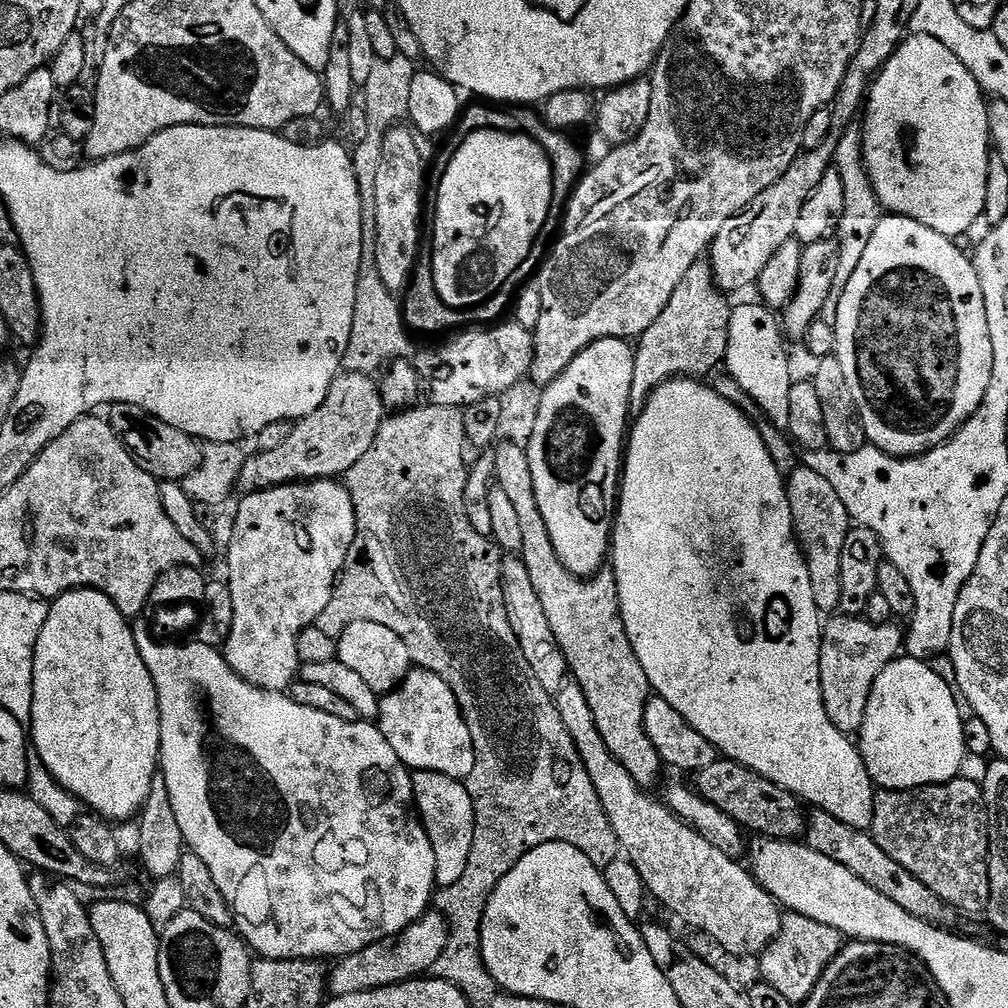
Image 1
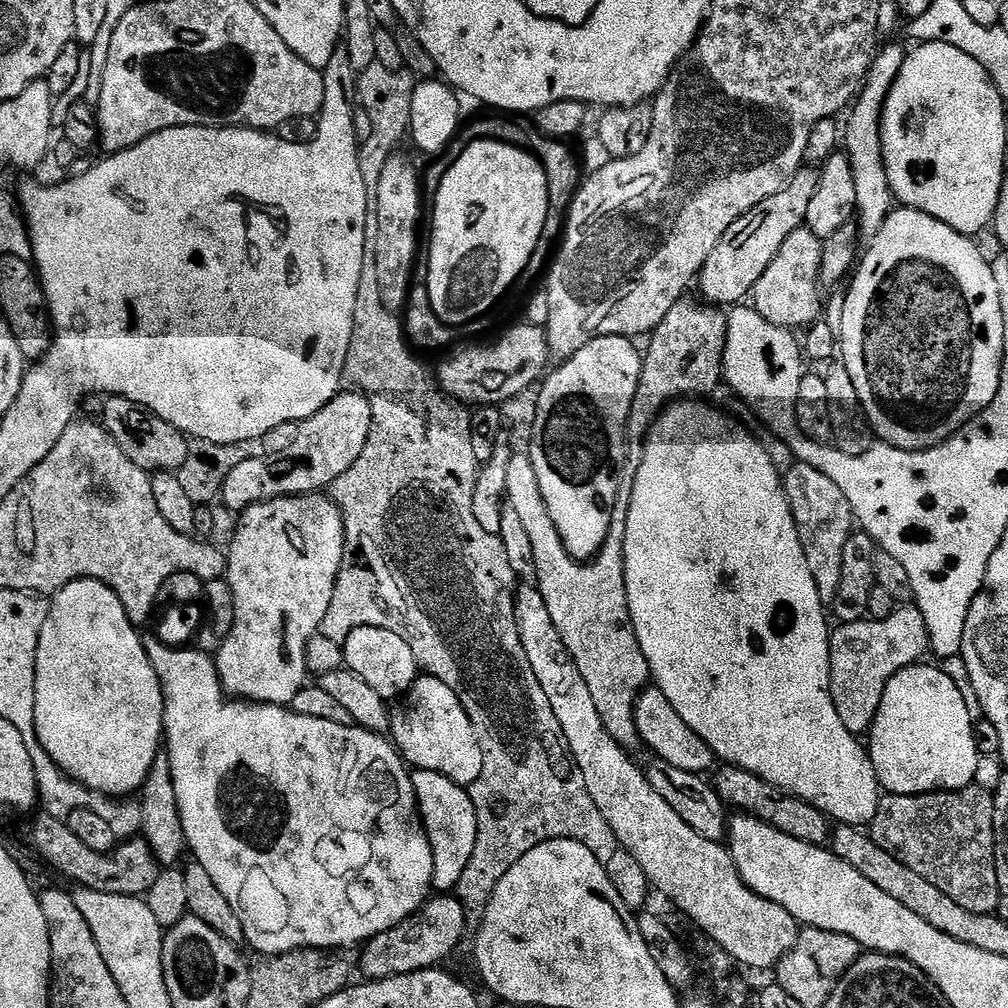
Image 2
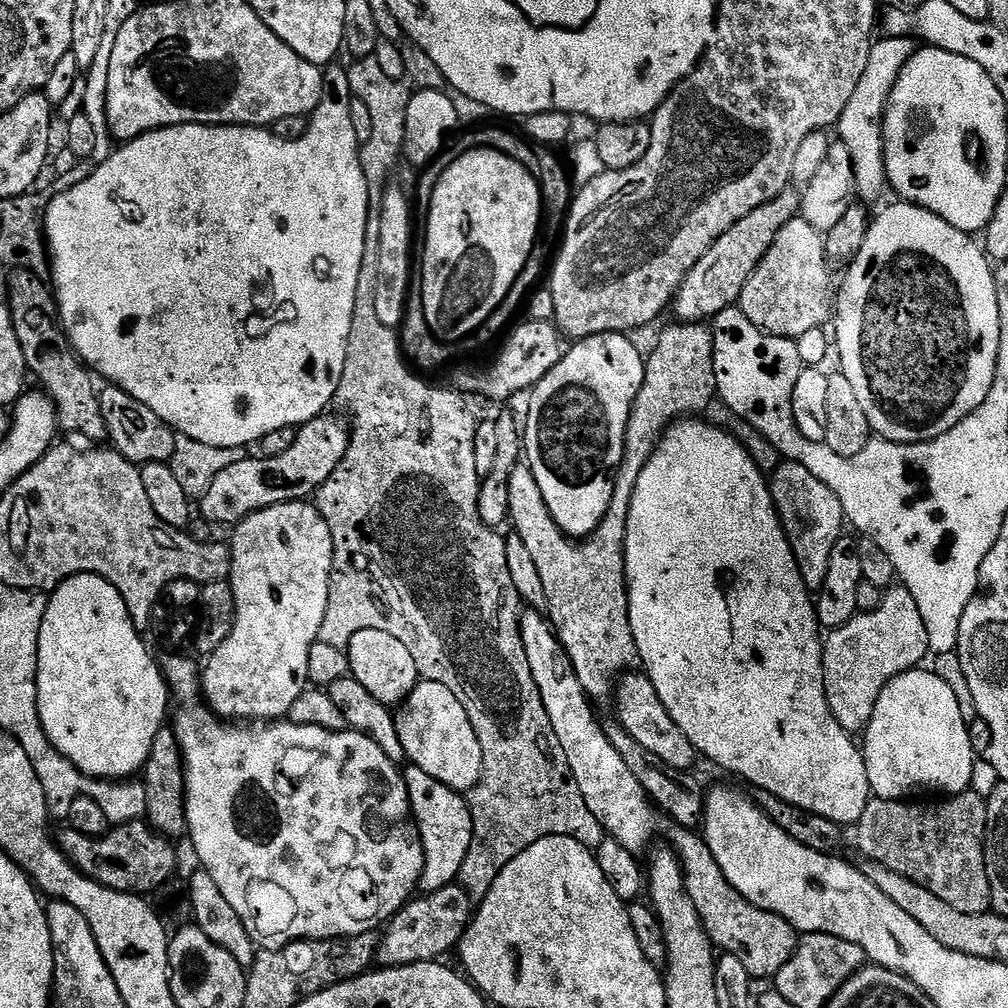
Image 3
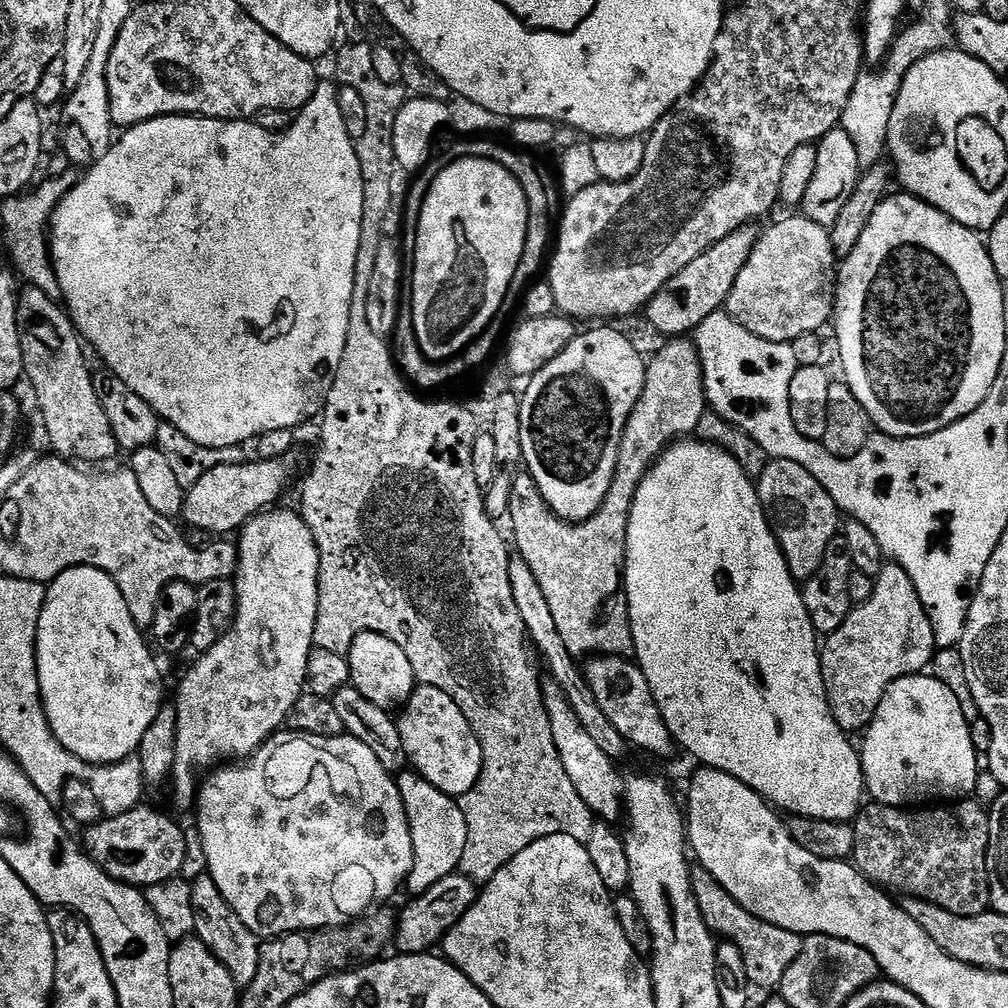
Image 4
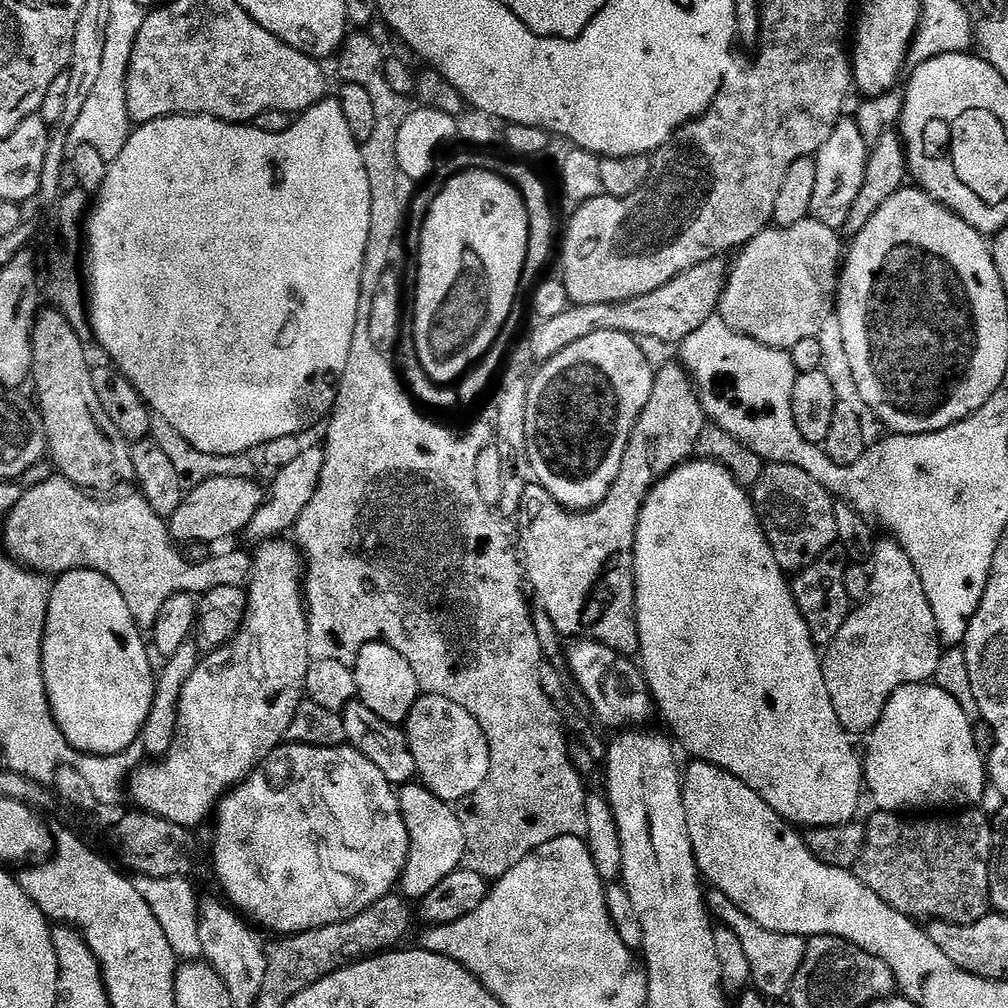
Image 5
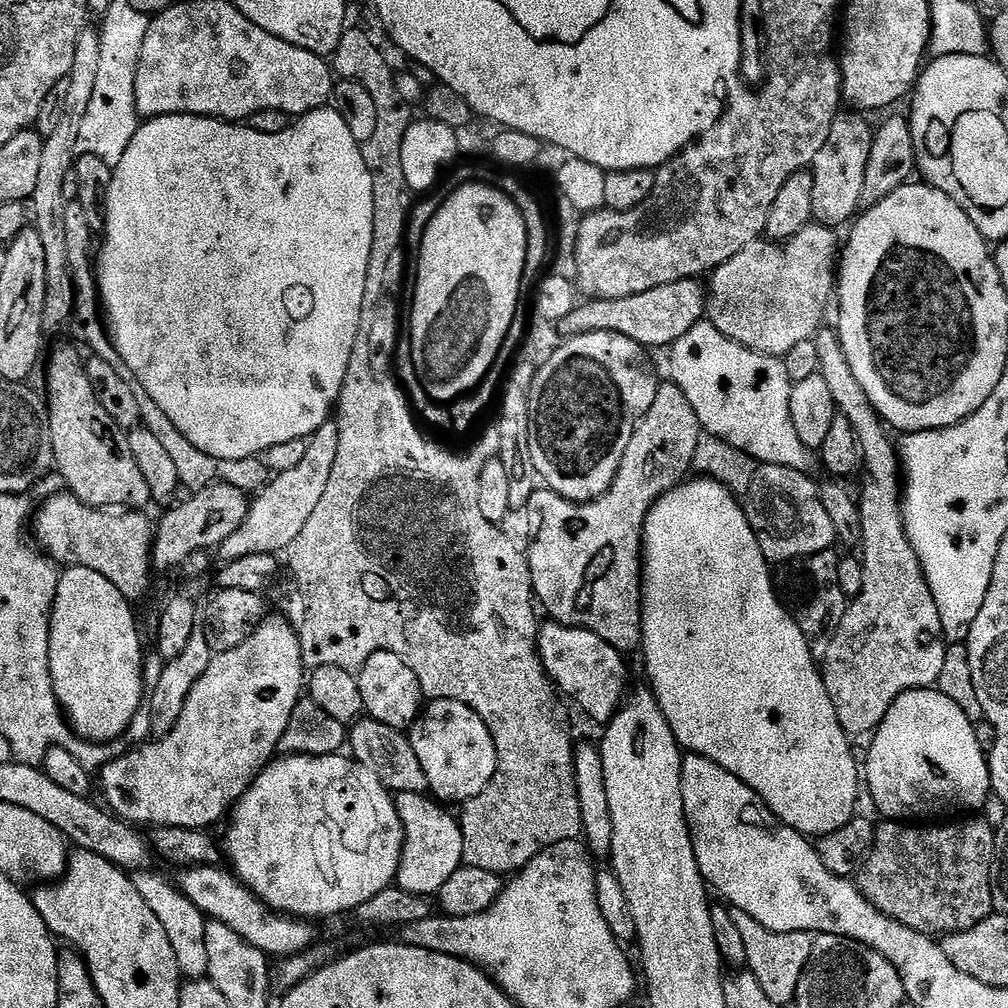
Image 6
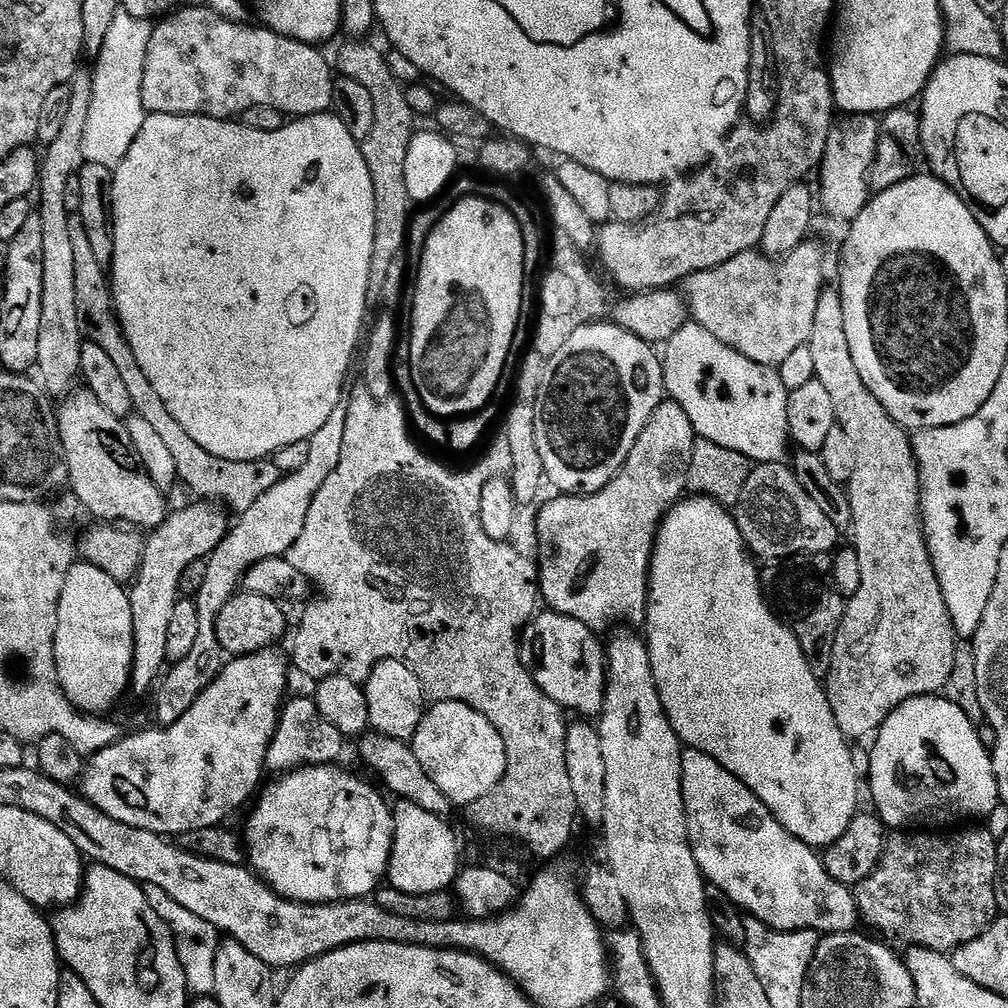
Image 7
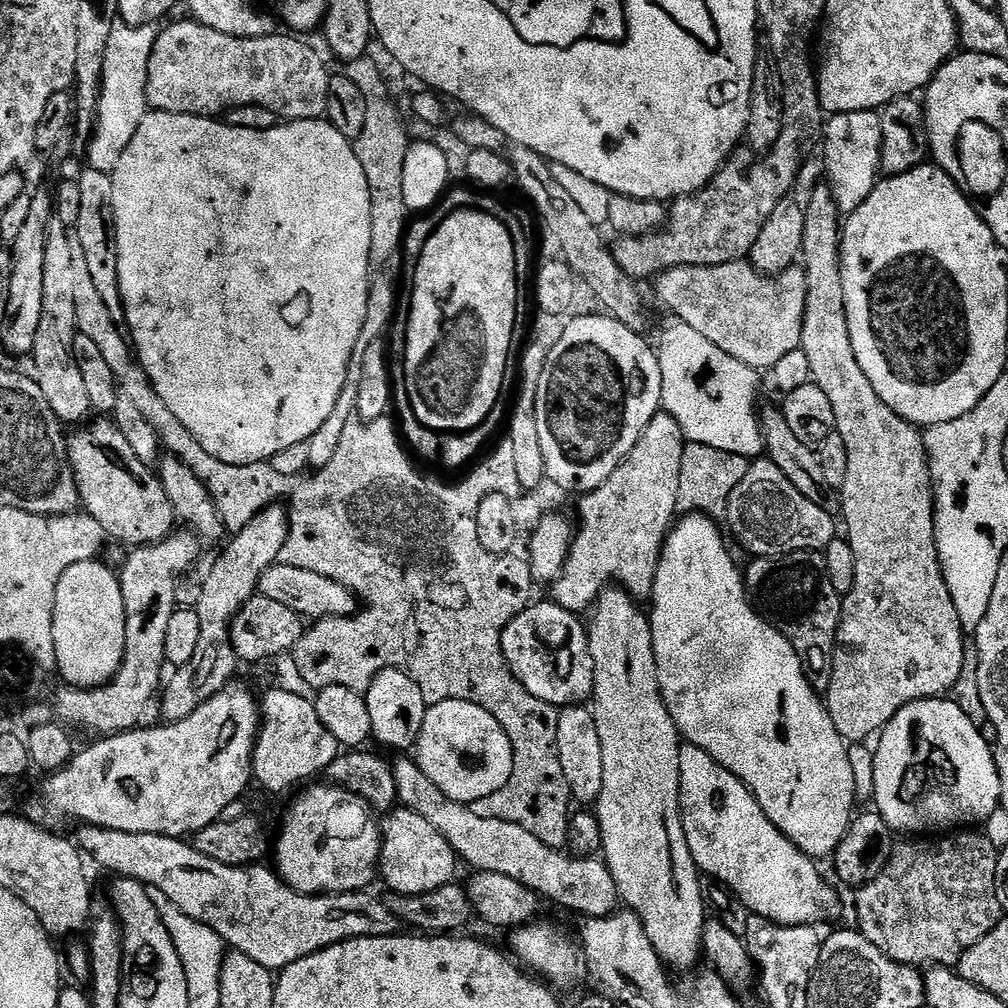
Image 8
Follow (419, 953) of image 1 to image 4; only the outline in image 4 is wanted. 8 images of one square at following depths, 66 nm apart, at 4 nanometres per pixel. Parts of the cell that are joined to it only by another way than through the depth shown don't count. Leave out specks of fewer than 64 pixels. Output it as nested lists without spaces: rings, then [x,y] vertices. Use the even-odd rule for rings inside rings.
[[[453,874],[442,878],[438,886],[430,886],[426,894],[409,899],[409,904],[405,906],[404,913],[399,913],[396,921],[395,947],[401,953],[413,956],[419,952],[431,953],[432,948],[443,941],[444,935],[474,906],[478,895],[478,885],[476,881],[459,874]]]

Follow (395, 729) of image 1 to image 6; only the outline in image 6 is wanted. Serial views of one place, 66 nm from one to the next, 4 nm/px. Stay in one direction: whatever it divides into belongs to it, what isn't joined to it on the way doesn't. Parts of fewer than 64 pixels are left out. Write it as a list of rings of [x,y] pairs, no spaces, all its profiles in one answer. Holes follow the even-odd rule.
[[[431,701],[421,711],[416,723],[411,725],[410,739],[414,754],[418,754],[418,762],[422,762],[422,770],[426,770],[428,792],[441,802],[463,805],[465,800],[482,794],[490,778],[494,778],[494,738],[490,738],[486,722],[482,722],[482,718],[478,718],[478,714],[462,702]]]

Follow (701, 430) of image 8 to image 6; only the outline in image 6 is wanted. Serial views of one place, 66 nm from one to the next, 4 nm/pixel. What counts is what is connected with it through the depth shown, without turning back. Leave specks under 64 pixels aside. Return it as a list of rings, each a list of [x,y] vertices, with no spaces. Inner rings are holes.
[[[701,322],[694,326],[694,330],[690,330],[686,334],[682,334],[682,338],[678,338],[678,342],[671,345],[672,352],[672,376],[671,383],[676,384],[682,390],[682,394],[686,394],[686,398],[690,401],[690,406],[694,406],[694,414],[698,414],[698,422],[701,429],[709,436],[716,436],[719,440],[724,440],[730,446],[734,446],[738,450],[742,450],[746,454],[753,456],[760,464],[773,464],[774,466],[786,466],[793,468],[799,472],[811,473],[812,467],[817,467],[818,456],[813,449],[804,445],[802,438],[798,438],[798,433],[794,431],[794,422],[790,422],[790,394],[792,393],[792,380],[786,374],[786,366],[783,359],[778,356],[767,356],[761,352],[750,350],[746,346],[742,346],[738,342],[734,342],[730,338],[726,338],[726,334],[722,334],[718,330],[718,326],[714,326],[711,322]]]

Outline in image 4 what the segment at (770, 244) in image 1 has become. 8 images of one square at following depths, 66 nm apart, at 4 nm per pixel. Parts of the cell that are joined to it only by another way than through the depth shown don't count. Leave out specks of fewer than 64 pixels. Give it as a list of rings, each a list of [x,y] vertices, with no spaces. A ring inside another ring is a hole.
[[[756,226],[739,228],[734,234],[722,238],[722,242],[710,246],[710,250],[698,254],[698,258],[694,258],[694,262],[690,262],[690,266],[686,266],[686,270],[682,270],[677,274],[676,277],[648,303],[646,317],[648,316],[649,322],[652,323],[653,330],[661,332],[664,338],[684,338],[689,334],[695,333],[697,326],[702,322],[706,322],[706,318],[710,318],[710,314],[721,311],[728,303],[730,290],[734,290],[734,282],[738,282],[738,274],[742,274],[742,266],[746,266],[746,262],[754,250],[754,246],[760,240],[760,233],[761,229]]]

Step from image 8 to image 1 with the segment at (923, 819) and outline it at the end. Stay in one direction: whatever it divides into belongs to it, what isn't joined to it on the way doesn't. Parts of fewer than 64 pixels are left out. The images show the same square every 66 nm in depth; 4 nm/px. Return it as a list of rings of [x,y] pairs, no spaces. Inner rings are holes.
[[[907,654],[892,660],[884,667],[882,674],[874,678],[874,690],[870,690],[870,702],[866,702],[866,718],[858,733],[858,747],[877,789],[921,788],[945,784],[960,776],[960,767],[966,755],[963,738],[966,720],[956,697],[957,693],[952,692],[950,686],[938,678],[938,674],[934,674],[931,663],[916,660]]]

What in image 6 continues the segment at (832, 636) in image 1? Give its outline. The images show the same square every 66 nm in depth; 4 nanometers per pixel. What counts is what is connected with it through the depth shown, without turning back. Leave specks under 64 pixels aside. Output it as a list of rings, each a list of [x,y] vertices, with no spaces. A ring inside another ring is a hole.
[[[821,330],[814,337],[818,346],[820,359],[819,375],[826,378],[826,386],[830,386],[830,394],[834,394],[839,415],[845,416],[856,435],[856,443],[860,446],[864,485],[858,491],[860,517],[862,518],[862,559],[864,577],[862,578],[862,594],[849,603],[846,614],[830,642],[830,650],[822,657],[822,675],[824,685],[830,694],[830,702],[834,702],[834,710],[838,714],[838,722],[849,737],[857,738],[865,732],[871,734],[886,718],[886,710],[904,692],[931,688],[935,685],[938,674],[942,674],[942,661],[946,658],[946,641],[942,618],[938,618],[938,606],[934,602],[934,594],[930,594],[930,586],[926,582],[926,574],[918,562],[918,554],[914,554],[914,546],[910,546],[910,538],[904,529],[902,511],[902,474],[898,469],[898,448],[891,440],[889,429],[880,415],[872,408],[870,398],[866,398],[866,390],[858,386],[858,378],[850,370],[840,345],[839,335],[835,331]]]

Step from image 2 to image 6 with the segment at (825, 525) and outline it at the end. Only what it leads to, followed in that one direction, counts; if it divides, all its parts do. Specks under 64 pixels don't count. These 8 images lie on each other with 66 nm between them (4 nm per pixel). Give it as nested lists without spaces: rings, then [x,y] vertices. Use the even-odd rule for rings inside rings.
[[[760,464],[754,474],[754,482],[750,482],[748,491],[743,493],[744,513],[758,538],[758,546],[762,554],[773,565],[784,564],[787,560],[800,560],[810,556],[819,556],[829,551],[831,544],[837,543],[834,534],[834,522],[830,522],[830,514],[826,514],[826,506],[822,506],[822,498],[817,481],[807,472],[799,472],[786,466]]]

